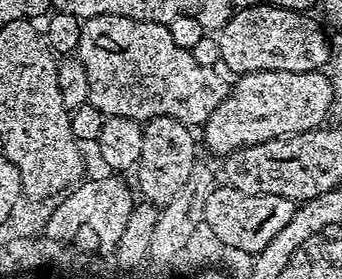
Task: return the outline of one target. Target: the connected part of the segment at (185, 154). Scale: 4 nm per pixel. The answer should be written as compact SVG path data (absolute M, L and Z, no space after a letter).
M167 116L151 118L143 125L143 152L135 167L137 186L141 189L140 197L154 206L165 206L175 192L186 183L191 166L199 158L199 142L193 139L194 131L184 126L179 120L171 120Z

